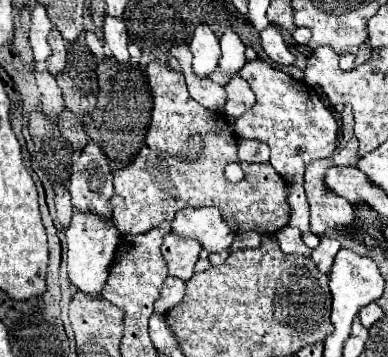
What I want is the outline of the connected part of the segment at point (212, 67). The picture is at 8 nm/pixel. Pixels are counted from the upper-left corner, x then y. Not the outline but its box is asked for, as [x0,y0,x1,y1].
[190,26,220,78]

